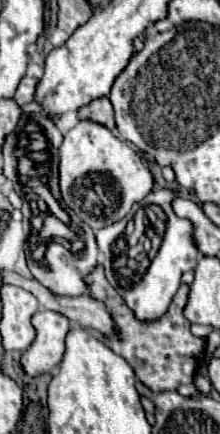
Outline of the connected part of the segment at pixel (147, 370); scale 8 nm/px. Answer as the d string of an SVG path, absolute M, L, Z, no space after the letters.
M98 266L90 276L86 276L86 282L90 286L90 294L98 300L102 300L116 320L118 334L106 340L106 344L126 358L126 362L134 368L136 378L148 386L154 394L166 392L166 390L176 390L178 384L190 384L198 366L198 358L202 358L202 348L204 348L204 338L196 338L190 334L190 322L184 318L182 308L186 306L188 300L188 286L182 284L168 308L168 312L156 320L156 322L138 322L132 314L132 310L124 304L120 294L108 284L104 278L104 270Z

